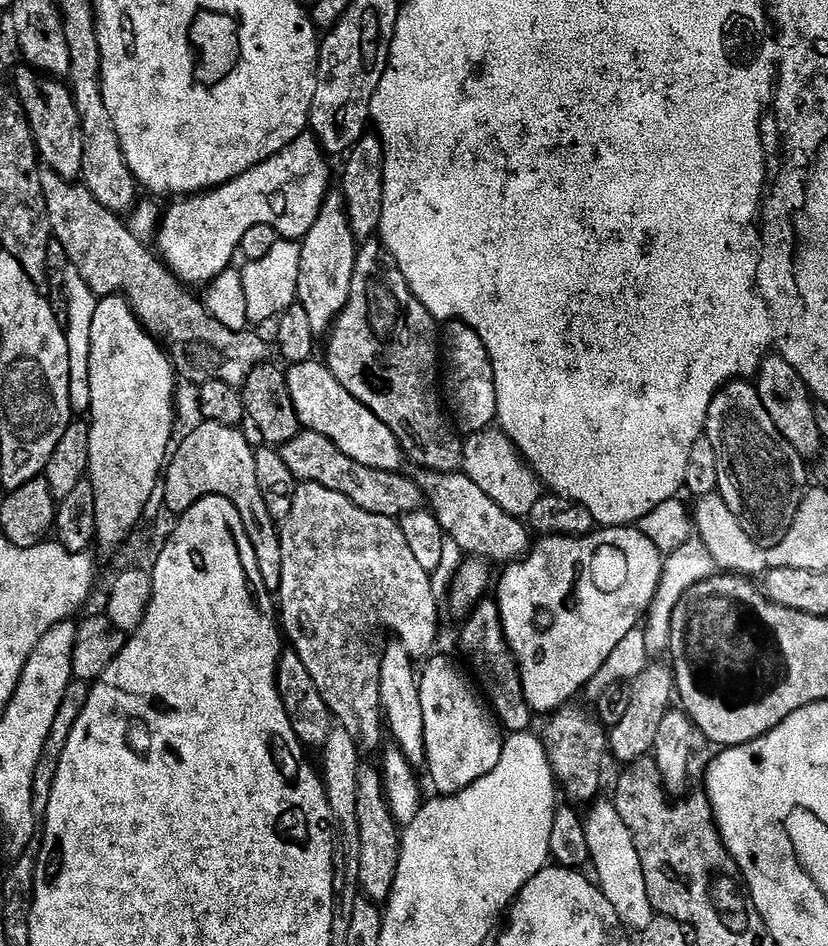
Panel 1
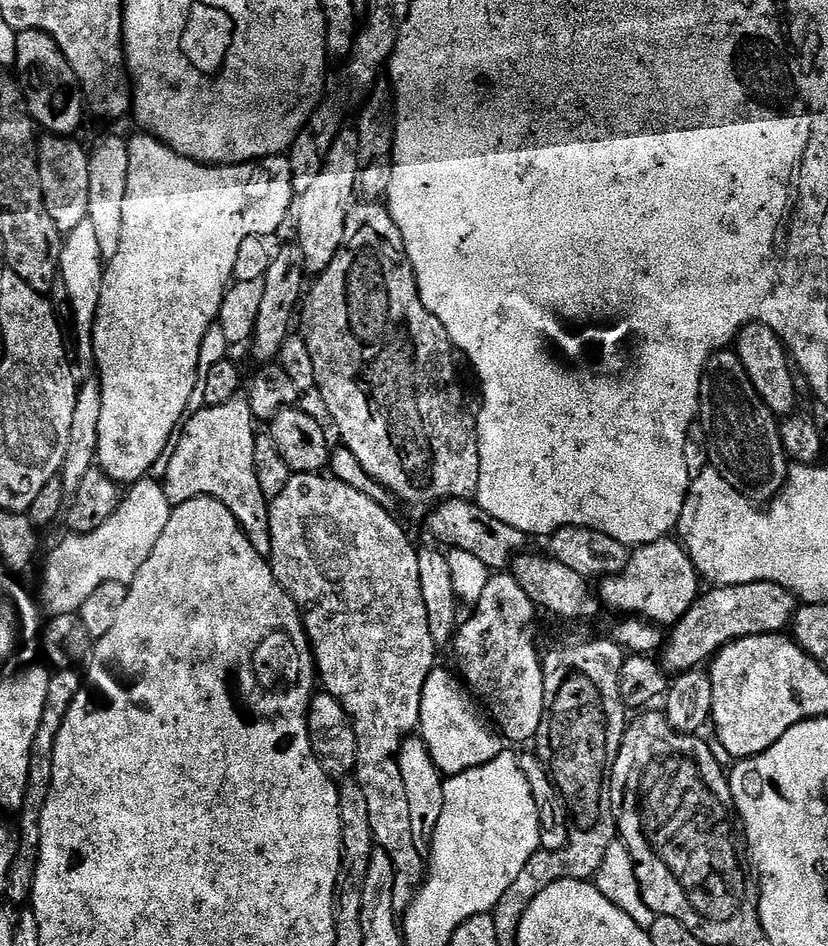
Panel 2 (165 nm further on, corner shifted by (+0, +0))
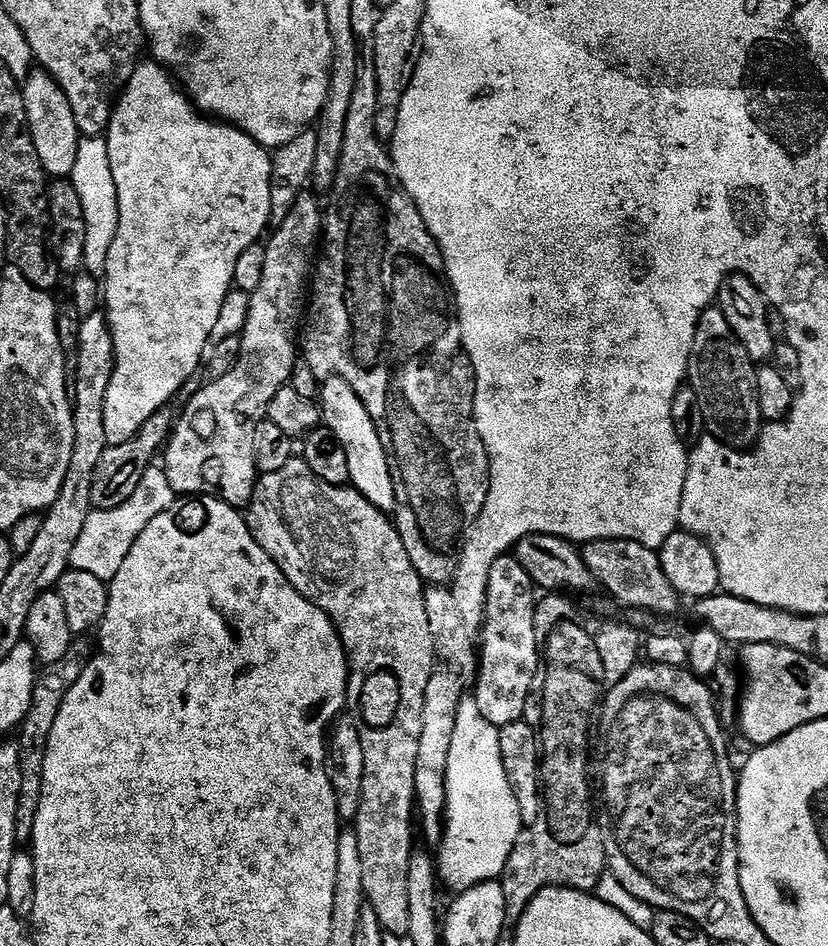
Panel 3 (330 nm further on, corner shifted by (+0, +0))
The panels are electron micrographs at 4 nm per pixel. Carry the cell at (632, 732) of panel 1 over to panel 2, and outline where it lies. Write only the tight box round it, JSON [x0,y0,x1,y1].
[662,580,798,673]

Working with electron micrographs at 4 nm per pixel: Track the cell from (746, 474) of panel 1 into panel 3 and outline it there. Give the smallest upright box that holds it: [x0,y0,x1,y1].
[686,308,762,446]

